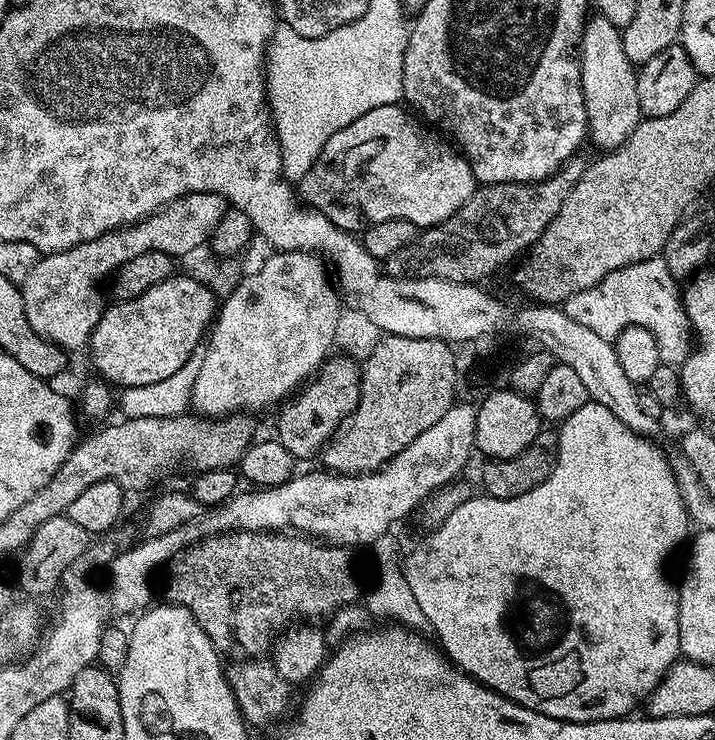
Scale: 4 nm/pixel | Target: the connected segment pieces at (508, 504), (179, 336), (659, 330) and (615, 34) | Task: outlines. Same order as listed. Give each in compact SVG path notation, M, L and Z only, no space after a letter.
M586 403L582 406L582 410L574 410L574 414L570 414L570 418L566 418L558 428L558 454L556 455L556 465L554 470L550 470L550 478L546 478L546 482L542 482L542 486L534 486L534 490L526 490L526 494L518 494L518 498L494 498L487 494L473 495L471 500L462 502L462 506L458 506L450 515L448 515L441 524L437 524L435 528L427 533L428 537L413 550L407 553L406 559L403 561L403 573L406 582L410 586L410 594L414 594L415 601L418 602L418 610L422 610L428 619L428 627L432 632L436 631L435 639L438 641L439 647L445 656L452 661L456 667L461 668L468 676L473 676L479 684L485 684L490 690L494 690L498 694L502 694L506 698L510 698L514 702L518 702L522 706L526 706L535 712L546 714L555 720L563 720L565 724L589 724L595 720L618 720L628 718L633 715L632 712L636 707L643 705L649 694L658 686L658 682L662 682L662 678L670 671L673 664L676 663L681 655L680 650L680 627L678 626L678 618L680 617L680 593L675 583L664 577L664 563L668 560L668 555L679 546L689 535L690 517L684 499L680 493L680 487L676 481L676 473L673 465L668 464L668 460L664 457L664 452L656 444L651 444L647 435L630 430L630 426L626 426L622 422L618 422L618 418L614 418L614 414L610 414L610 410L606 410L606 406L601 404Z
M180 275L150 286L138 298L105 307L86 348L92 351L93 366L109 385L123 390L161 382L181 370L192 352L201 347L218 311L218 300L207 283Z
M663 255L614 270L592 288L565 300L562 307L574 322L586 326L593 334L615 342L618 334L630 326L642 326L654 334L663 363L679 369L688 361L694 347L694 333L684 313L681 293L676 292L677 277L670 274Z
M592 14L584 21L584 32L580 35L578 49L582 98L588 115L587 139L593 140L600 150L620 148L640 125L642 113L638 106L637 65L626 58L622 50L621 29L606 18Z

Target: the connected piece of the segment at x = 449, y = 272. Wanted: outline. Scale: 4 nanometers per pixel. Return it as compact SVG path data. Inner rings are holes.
M573 158L550 178L539 180L537 184L490 184L477 187L454 215L446 217L440 224L423 229L416 240L410 242L410 246L390 257L386 261L387 271L393 276L442 278L459 284L484 282L491 272L510 263L516 255L519 257L539 240L546 226L550 226L554 214L562 210L566 194L574 190L585 167L585 161Z

